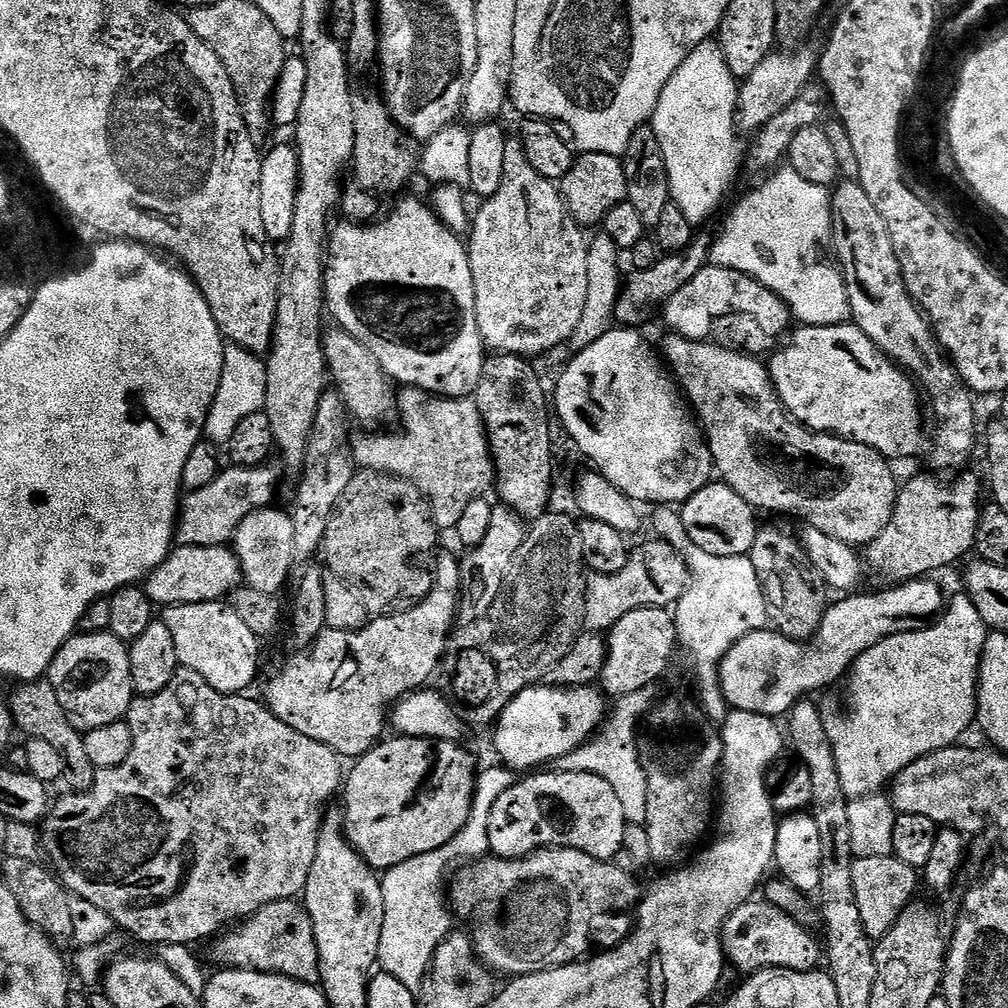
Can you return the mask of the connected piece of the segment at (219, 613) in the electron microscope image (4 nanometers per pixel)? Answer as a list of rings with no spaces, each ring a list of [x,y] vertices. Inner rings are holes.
[[[215,600],[214,602],[202,602],[201,604],[175,604],[173,608],[164,608],[162,622],[174,634],[174,648],[178,650],[180,668],[194,670],[194,674],[202,674],[214,690],[222,694],[244,694],[249,691],[248,687],[256,680],[256,671],[260,668],[260,644],[261,637],[254,634],[238,618],[238,614],[228,602]]]

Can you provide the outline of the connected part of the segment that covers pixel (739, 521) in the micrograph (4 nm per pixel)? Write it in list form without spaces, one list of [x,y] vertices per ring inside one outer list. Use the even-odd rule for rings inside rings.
[[[709,482],[682,504],[679,513],[682,526],[686,526],[686,534],[690,534],[694,546],[699,546],[701,550],[706,550],[709,554],[718,554],[722,558],[747,556],[751,553],[758,531],[758,512],[742,498],[738,498],[738,494],[734,494],[730,485]]]

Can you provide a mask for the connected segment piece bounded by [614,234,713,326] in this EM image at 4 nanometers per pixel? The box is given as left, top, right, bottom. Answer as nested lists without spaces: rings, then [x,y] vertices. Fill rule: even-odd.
[[[693,235],[692,244],[686,246],[686,250],[681,252],[669,252],[661,255],[660,261],[654,266],[650,266],[650,270],[645,272],[633,271],[632,277],[628,280],[628,285],[623,285],[621,294],[614,300],[614,320],[620,326],[640,326],[644,320],[644,315],[651,308],[659,309],[668,303],[668,299],[682,290],[682,286],[686,286],[686,282],[690,282],[690,278],[694,278],[694,274],[698,274],[703,268],[709,267],[710,257],[712,254],[713,237]]]

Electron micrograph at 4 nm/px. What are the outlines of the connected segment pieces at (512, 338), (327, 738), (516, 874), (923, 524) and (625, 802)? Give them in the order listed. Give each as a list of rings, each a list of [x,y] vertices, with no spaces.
[[[509,138],[506,142],[506,154],[502,157],[502,186],[494,195],[487,197],[480,209],[475,209],[471,217],[470,231],[466,236],[468,261],[470,262],[470,274],[474,278],[474,306],[476,307],[476,321],[480,337],[484,339],[485,349],[496,354],[506,356],[522,356],[533,358],[541,356],[552,349],[559,349],[567,345],[568,340],[578,325],[579,319],[583,318],[584,307],[587,304],[587,252],[589,241],[584,238],[585,229],[577,224],[574,217],[568,213],[568,207],[564,204],[564,198],[560,194],[559,187],[553,181],[547,180],[526,158],[526,150],[521,146],[519,139]]]
[[[444,552],[436,560],[432,589],[418,606],[393,616],[377,616],[369,619],[364,627],[347,632],[325,628],[307,650],[300,650],[280,668],[280,673],[268,684],[268,696],[272,713],[286,722],[298,734],[314,738],[330,746],[341,758],[359,758],[380,743],[385,735],[386,709],[401,696],[408,695],[427,685],[431,676],[437,675],[444,649],[453,635],[452,623],[457,623],[460,607],[460,561],[457,553]]]
[[[539,848],[537,852],[513,860],[487,854],[461,868],[464,869],[450,880],[450,908],[457,917],[460,915],[472,923],[472,947],[493,973],[505,972],[505,977],[515,978],[575,964],[577,960],[585,959],[593,949],[616,947],[634,927],[630,913],[642,892],[642,888],[636,885],[637,877],[624,872],[614,862],[582,854],[582,850]]]
[[[916,476],[913,480],[903,481],[902,487],[896,494],[896,505],[894,506],[894,514],[890,518],[890,522],[886,526],[886,530],[882,530],[882,534],[878,534],[878,538],[874,538],[866,545],[866,564],[869,569],[872,568],[886,582],[903,582],[905,580],[919,580],[927,577],[929,574],[936,574],[939,568],[948,568],[951,564],[956,564],[969,551],[970,553],[976,546],[976,531],[978,530],[978,522],[980,521],[980,509],[982,507],[982,499],[980,500],[980,480],[976,476],[960,476],[953,484],[948,484],[944,488],[944,484],[936,476]]]
[[[643,688],[629,696],[621,696],[615,701],[616,709],[607,713],[600,725],[594,743],[581,744],[568,755],[549,761],[549,771],[556,773],[590,773],[604,778],[610,786],[614,786],[614,794],[621,799],[623,814],[629,824],[643,824],[646,816],[647,778],[642,763],[642,752],[636,748],[636,723],[640,715],[648,708],[653,693]]]

